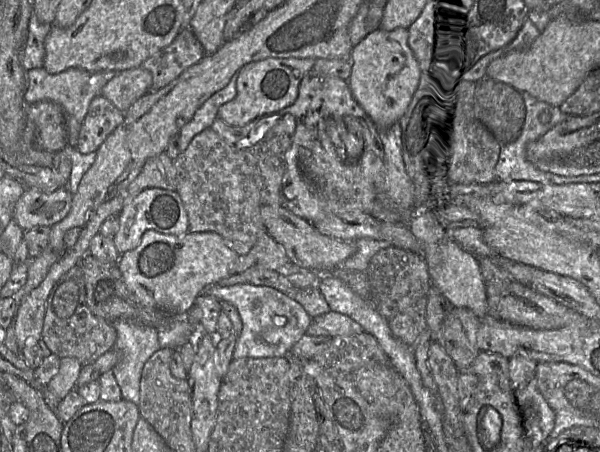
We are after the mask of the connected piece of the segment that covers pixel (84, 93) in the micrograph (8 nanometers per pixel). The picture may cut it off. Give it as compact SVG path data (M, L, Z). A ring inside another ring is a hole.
M35 68L26 72L27 90L25 93L26 104L34 104L40 101L51 101L59 104L66 115L72 115L82 123L88 112L91 101L101 94L102 88L118 72L103 71L90 72L84 69L69 68L58 74L50 74L43 68Z

